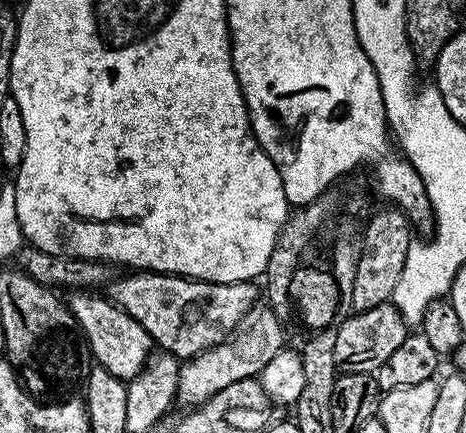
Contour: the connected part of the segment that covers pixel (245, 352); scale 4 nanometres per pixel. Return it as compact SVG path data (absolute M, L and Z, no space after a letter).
M255 306L238 325L237 332L230 339L207 352L201 352L185 361L178 370L178 394L176 397L179 405L197 406L212 398L212 394L220 394L224 386L232 386L232 382L253 380L261 377L264 366L276 358L276 354L287 343L288 336L278 315L269 306Z

